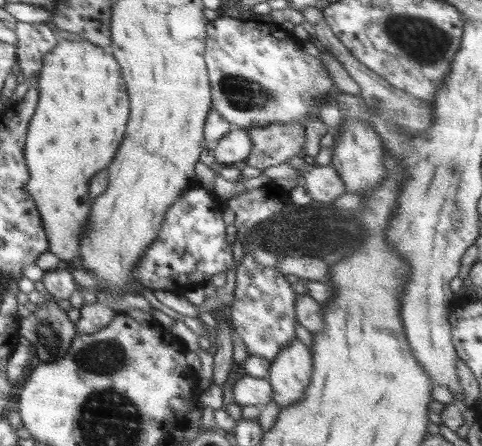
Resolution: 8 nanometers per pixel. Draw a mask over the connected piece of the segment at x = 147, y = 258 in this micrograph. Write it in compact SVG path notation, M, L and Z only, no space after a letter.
M199 184L184 190L165 212L156 244L148 246L142 260L136 262L132 270L134 279L152 291L162 289L183 295L213 275L226 273L234 265L234 255L232 244L226 241L226 224L222 221L220 206L216 195Z

